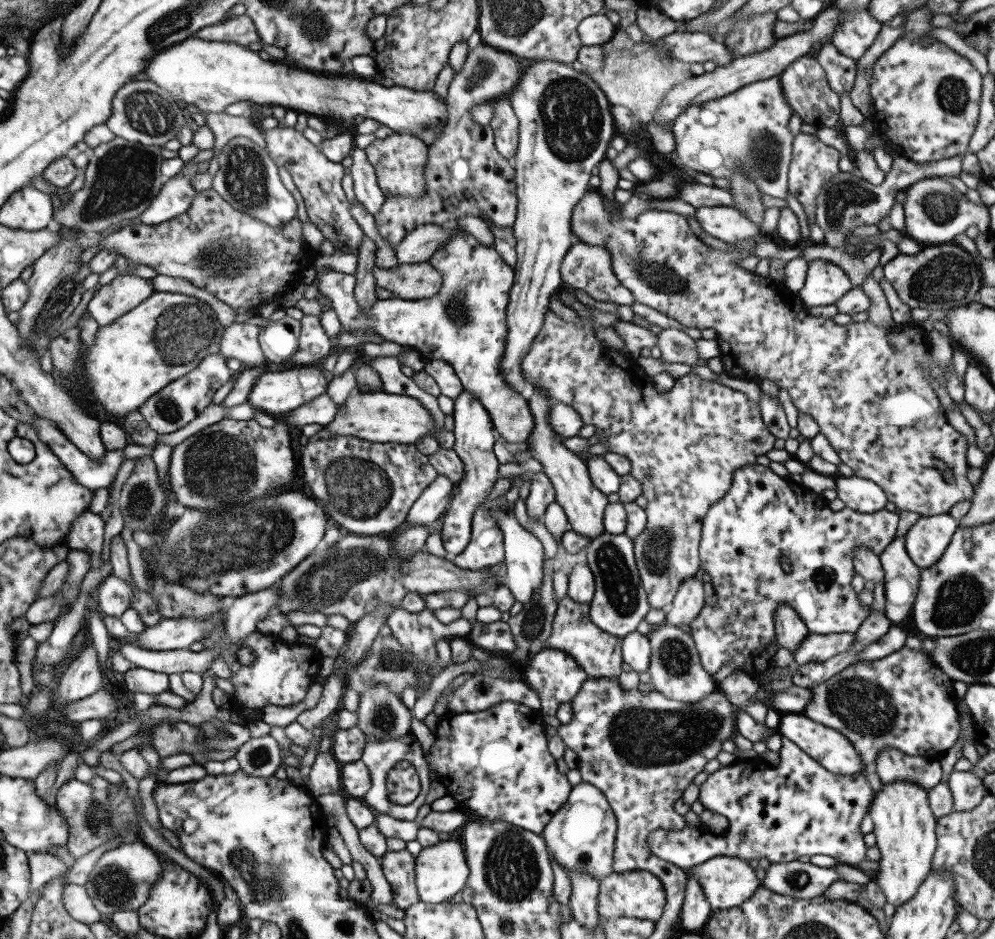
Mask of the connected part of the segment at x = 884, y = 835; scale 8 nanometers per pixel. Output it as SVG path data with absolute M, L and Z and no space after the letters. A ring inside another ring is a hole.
M893 781L874 792L867 811L872 823L875 847L879 849L879 868L871 875L885 897L885 902L897 907L913 897L917 887L931 872L931 859L936 847L936 818L927 803L928 789L913 781Z

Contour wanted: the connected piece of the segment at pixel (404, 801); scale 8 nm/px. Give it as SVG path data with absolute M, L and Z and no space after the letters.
M399 760L389 768L385 776L387 798L398 805L408 805L419 797L420 783L412 764L407 760Z

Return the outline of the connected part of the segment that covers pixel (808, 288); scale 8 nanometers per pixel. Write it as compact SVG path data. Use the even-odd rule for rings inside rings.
M823 259L807 262L807 272L803 286L795 292L799 300L808 308L835 304L853 284L837 265Z

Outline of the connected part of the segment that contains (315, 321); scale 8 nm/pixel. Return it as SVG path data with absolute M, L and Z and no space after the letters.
M303 315L300 320L300 333L297 335L298 346L290 356L293 366L320 365L333 346L325 335L317 315Z

